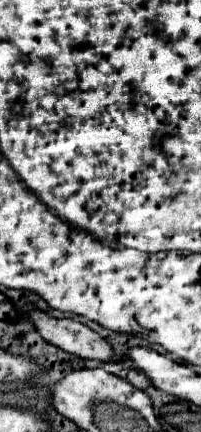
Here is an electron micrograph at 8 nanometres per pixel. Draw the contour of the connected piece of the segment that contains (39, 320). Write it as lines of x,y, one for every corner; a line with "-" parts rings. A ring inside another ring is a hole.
31,311
31,321
35,323
37,331
43,335
45,341
53,343
55,347
77,355
81,359
95,359
95,361
123,361
125,369
137,369
139,367
129,361
129,357
117,357
113,353
113,347
95,331
91,331
87,325
73,321
73,319
55,319
49,313

